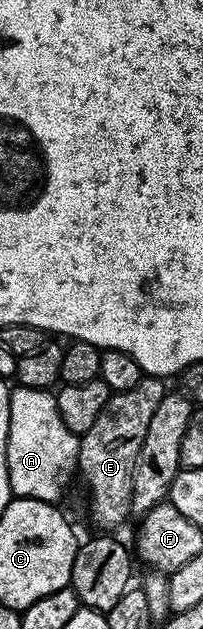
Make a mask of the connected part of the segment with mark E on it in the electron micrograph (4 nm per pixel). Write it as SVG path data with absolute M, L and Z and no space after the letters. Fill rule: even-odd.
M144 375L137 387L112 393L109 403L105 403L105 411L97 415L93 427L89 427L89 431L79 437L77 473L83 476L83 481L87 484L91 517L103 528L100 530L114 530L111 529L114 525L119 525L126 517L132 516L131 492L137 455L141 451L141 443L145 443L149 419L153 419L153 411L157 411L161 399L169 391L168 386L163 385L166 385L164 378Z

